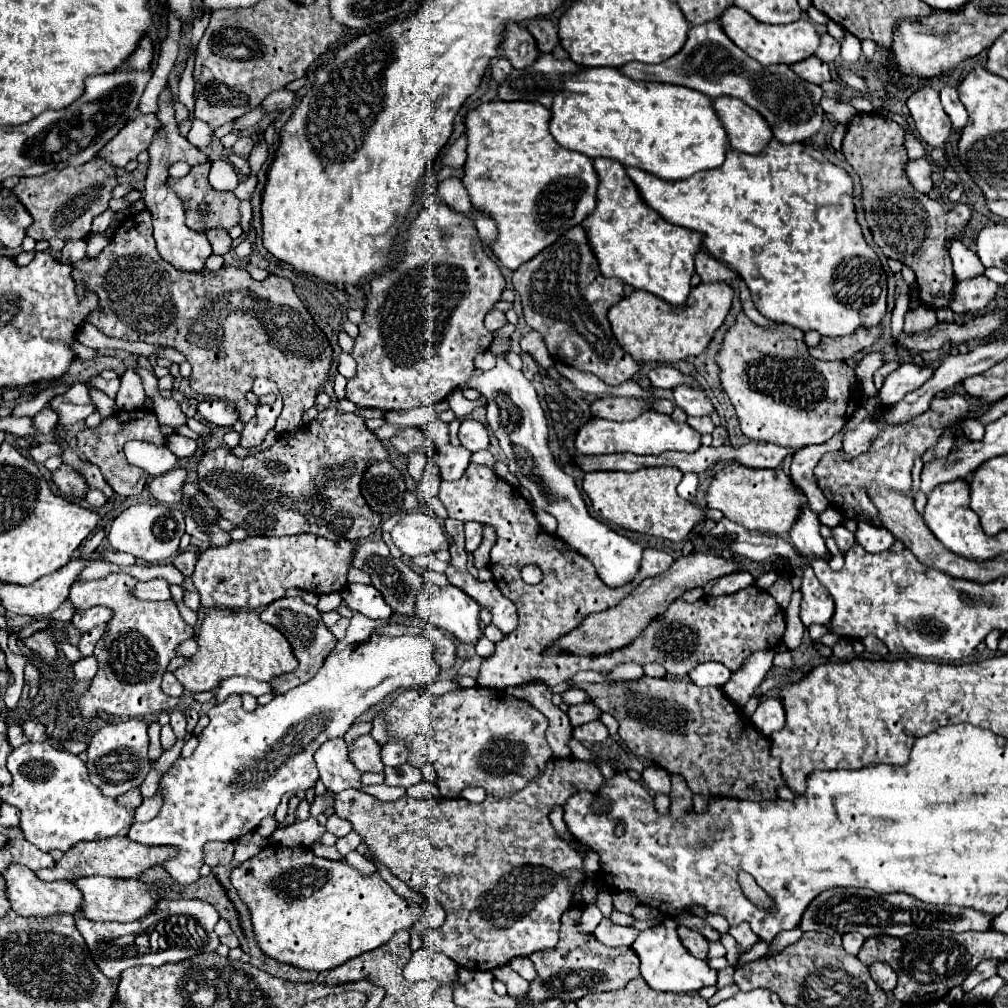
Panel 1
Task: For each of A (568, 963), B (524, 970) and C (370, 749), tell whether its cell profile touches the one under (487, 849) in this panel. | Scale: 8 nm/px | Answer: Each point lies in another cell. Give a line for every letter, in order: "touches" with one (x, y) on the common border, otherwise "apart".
A: touches (558, 936)
B: touches (517, 957)
C: apart

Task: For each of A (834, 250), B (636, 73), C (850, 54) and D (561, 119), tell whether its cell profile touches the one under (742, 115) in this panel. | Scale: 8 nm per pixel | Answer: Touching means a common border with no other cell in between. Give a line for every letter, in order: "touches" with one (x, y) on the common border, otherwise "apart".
A: touches (750, 152)
B: touches (751, 108)
C: apart
D: touches (720, 121)

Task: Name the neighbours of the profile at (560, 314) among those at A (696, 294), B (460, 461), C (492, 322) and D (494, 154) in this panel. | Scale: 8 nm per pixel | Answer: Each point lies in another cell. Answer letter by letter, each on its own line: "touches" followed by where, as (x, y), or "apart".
A: touches (615, 335)
B: apart
C: apart
D: touches (545, 247)

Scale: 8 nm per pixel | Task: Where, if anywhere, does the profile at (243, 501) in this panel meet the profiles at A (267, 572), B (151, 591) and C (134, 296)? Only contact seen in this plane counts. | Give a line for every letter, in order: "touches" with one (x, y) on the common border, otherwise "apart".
A: touches (301, 533)
B: apart
C: touches (292, 430)

